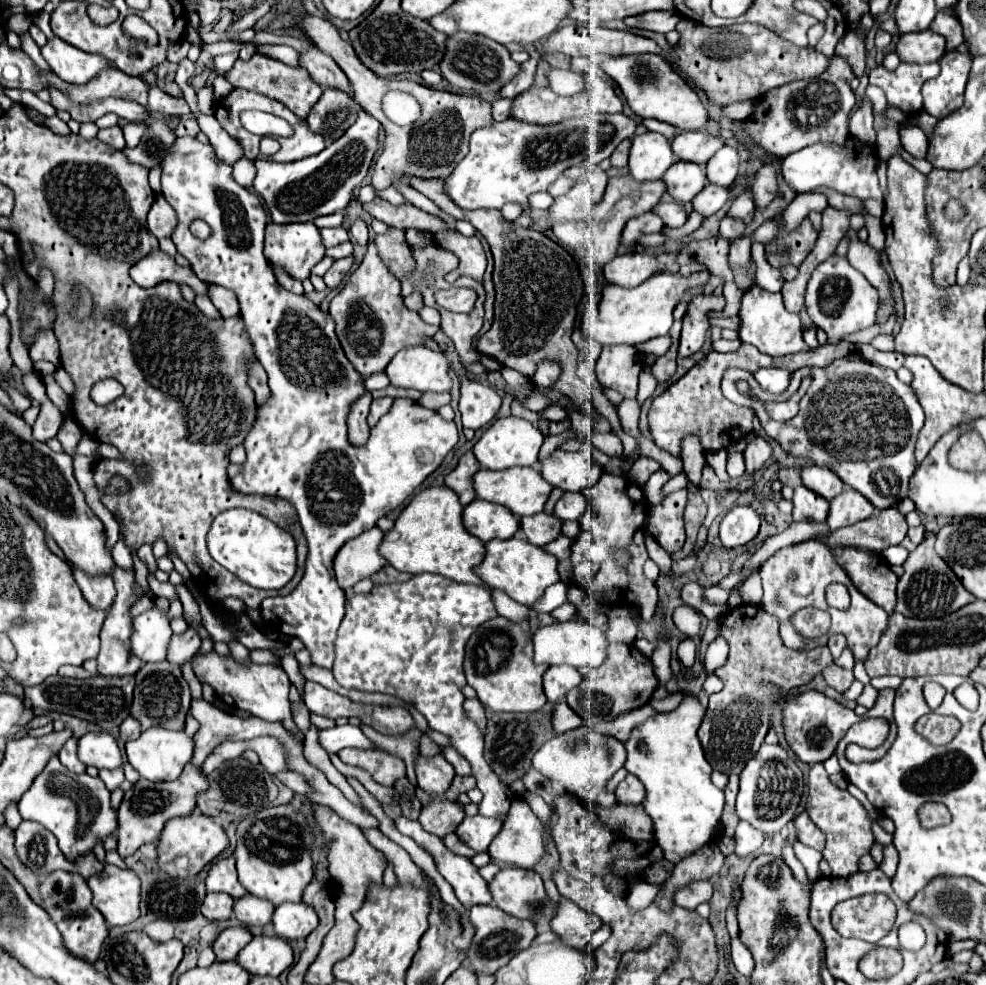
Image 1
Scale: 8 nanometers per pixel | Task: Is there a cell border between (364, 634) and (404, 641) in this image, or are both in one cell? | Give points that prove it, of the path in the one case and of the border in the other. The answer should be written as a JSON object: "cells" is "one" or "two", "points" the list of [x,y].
{"cells":"one","points":[[384,639]]}

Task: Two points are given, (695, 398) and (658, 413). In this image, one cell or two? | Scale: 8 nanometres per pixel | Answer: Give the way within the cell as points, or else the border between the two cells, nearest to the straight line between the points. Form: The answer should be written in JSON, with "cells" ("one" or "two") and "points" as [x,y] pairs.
{"cells":"one","points":[[676,401]]}

